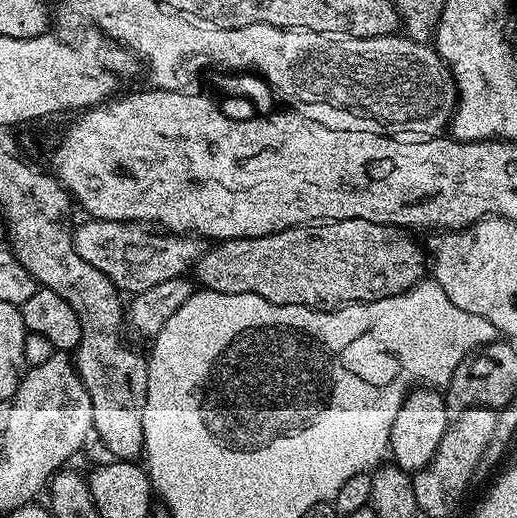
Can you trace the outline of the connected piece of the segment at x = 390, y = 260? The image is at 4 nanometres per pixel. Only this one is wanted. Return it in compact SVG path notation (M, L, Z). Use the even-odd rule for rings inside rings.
M359 218L350 220L319 220L308 224L296 224L293 228L279 230L271 234L263 234L259 238L235 238L234 240L223 240L206 247L203 255L198 258L196 264L191 269L191 276L202 289L210 292L226 292L227 294L255 294L272 304L298 304L304 308L320 308L328 310L330 308L339 308L346 304L366 304L375 302L379 298L391 298L400 292L407 292L422 283L427 276L427 252L424 247L421 248L409 236L404 236L400 227L391 224L376 224L367 222Z

